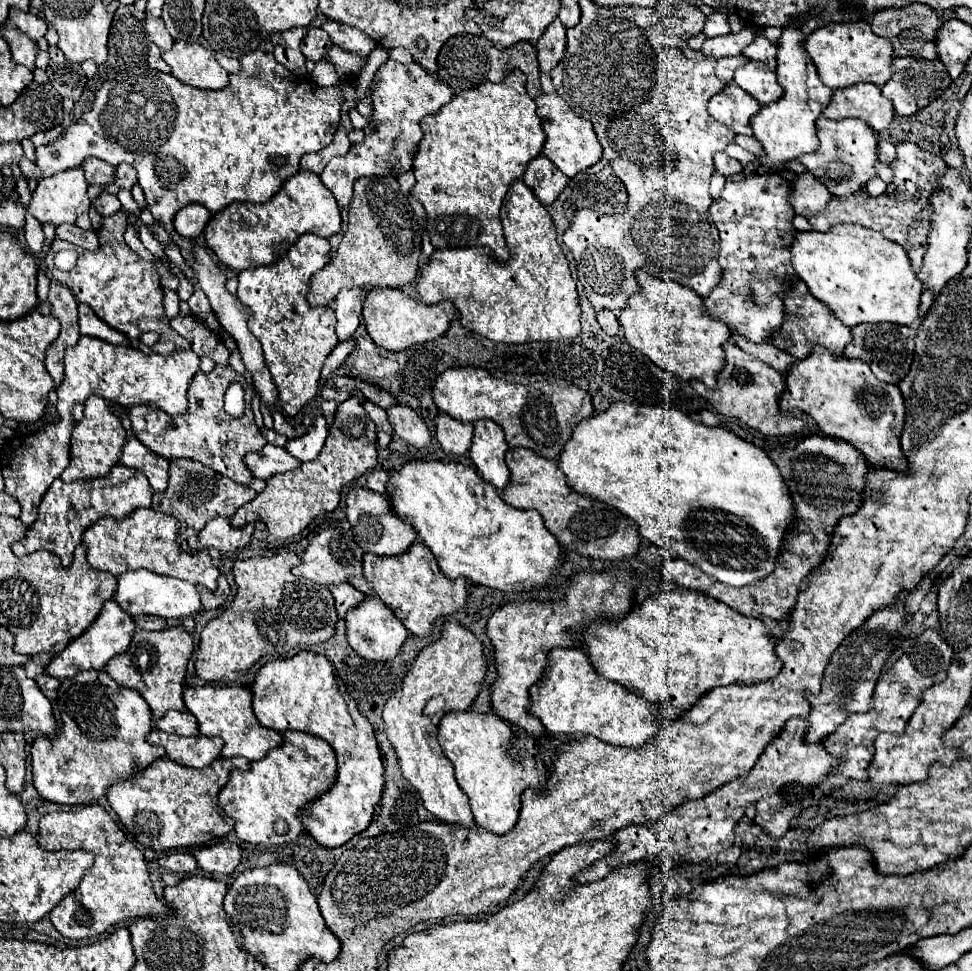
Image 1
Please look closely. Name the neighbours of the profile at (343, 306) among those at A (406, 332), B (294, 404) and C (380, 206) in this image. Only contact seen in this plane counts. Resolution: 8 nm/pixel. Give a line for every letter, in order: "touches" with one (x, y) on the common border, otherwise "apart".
A: touches (361, 308)
B: touches (336, 322)
C: touches (348, 288)

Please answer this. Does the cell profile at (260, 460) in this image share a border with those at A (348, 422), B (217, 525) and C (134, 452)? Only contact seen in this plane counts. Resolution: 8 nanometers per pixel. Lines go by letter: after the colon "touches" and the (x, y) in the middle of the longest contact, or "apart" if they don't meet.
A: touches (283, 472)
B: apart
C: apart

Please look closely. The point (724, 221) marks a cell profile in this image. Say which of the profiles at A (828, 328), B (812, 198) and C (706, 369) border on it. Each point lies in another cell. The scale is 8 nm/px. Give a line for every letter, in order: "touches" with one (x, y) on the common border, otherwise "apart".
A: touches (783, 305)
B: touches (789, 200)
C: touches (713, 315)

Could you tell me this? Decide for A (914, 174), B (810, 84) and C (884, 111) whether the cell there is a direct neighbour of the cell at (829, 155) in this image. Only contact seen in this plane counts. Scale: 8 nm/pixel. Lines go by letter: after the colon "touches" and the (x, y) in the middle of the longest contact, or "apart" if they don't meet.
A: touches (847, 196)
B: touches (816, 135)
C: touches (851, 118)

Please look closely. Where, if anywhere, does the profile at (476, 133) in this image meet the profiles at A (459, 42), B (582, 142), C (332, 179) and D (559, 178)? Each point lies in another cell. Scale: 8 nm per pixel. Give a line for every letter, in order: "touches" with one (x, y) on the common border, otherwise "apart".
A: touches (500, 81)
B: touches (541, 124)
C: touches (430, 114)
D: touches (528, 163)

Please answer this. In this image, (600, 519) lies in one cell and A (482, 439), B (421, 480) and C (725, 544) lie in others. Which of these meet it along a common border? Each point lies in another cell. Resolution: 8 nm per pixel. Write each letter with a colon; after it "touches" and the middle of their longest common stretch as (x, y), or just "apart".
A: touches (507, 469)
B: touches (539, 514)
C: touches (597, 499)

